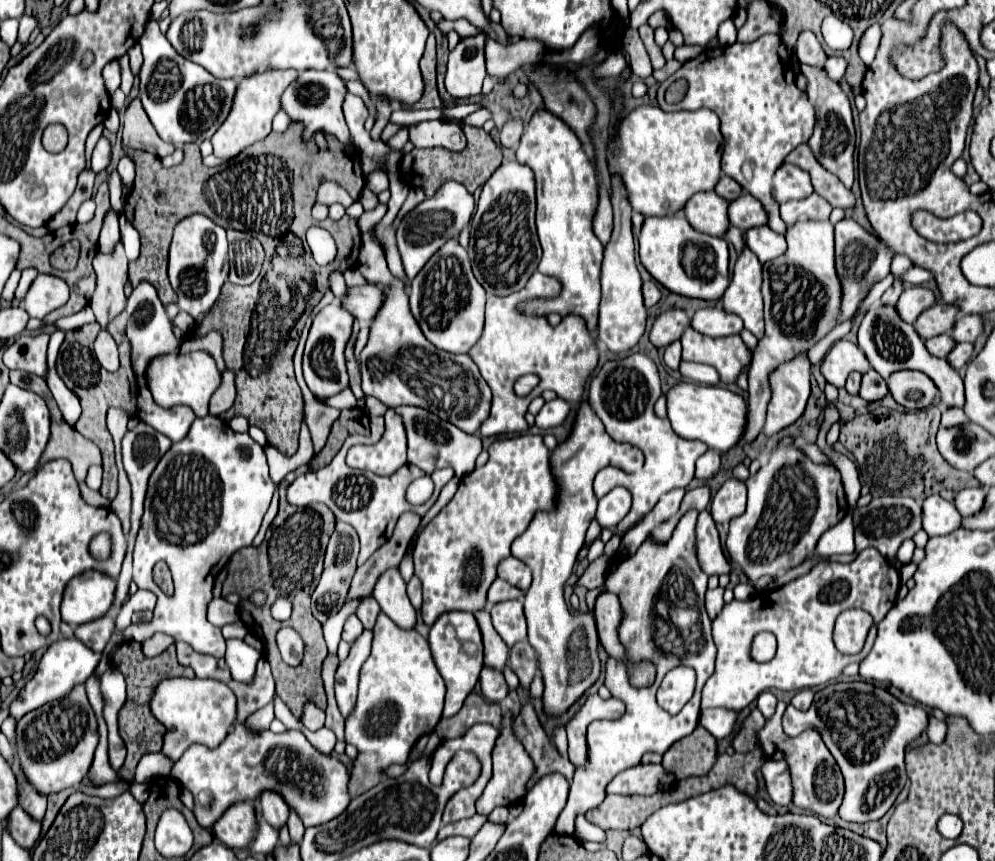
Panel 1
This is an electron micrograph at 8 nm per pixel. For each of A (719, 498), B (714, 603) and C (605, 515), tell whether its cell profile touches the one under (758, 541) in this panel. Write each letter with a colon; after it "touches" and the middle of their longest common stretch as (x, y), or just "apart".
A: touches (746, 503)
B: apart
C: apart

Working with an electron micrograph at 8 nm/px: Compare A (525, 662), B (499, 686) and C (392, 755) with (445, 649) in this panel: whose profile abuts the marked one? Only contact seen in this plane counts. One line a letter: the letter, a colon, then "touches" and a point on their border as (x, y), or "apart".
A: apart
B: touches (479, 673)
C: touches (440, 674)

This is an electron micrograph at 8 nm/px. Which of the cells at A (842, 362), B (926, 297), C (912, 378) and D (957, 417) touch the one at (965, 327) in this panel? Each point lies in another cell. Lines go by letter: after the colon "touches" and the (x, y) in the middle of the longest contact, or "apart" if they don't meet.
A: apart
B: apart
C: apart
D: apart

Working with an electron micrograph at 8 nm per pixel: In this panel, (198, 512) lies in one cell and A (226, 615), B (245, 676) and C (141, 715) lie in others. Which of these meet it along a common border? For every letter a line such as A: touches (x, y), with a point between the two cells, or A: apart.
A: touches (206, 615)
B: touches (225, 648)
C: touches (133, 641)

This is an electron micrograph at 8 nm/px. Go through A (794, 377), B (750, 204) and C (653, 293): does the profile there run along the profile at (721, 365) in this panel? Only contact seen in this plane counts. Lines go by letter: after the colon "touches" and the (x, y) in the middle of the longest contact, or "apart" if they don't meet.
A: apart
B: apart
C: apart

